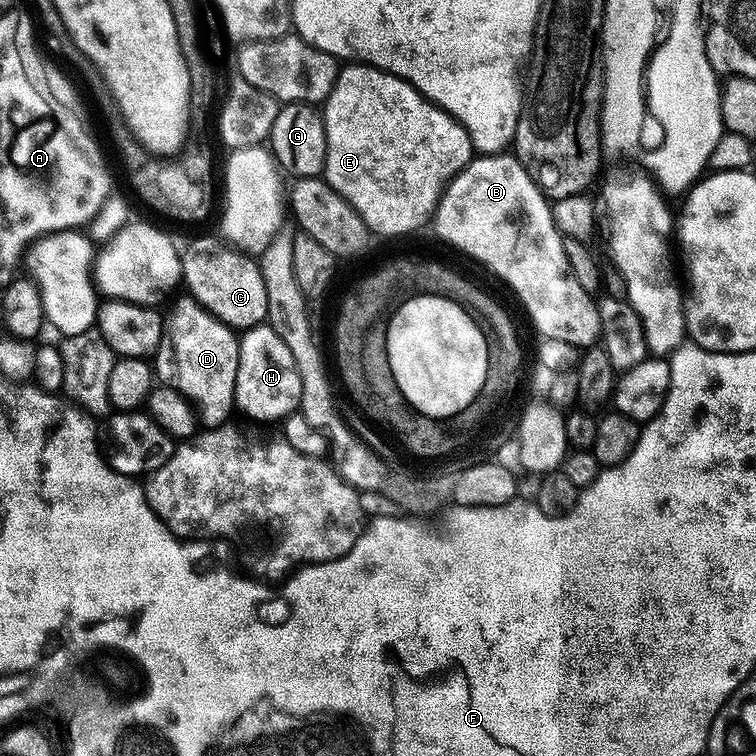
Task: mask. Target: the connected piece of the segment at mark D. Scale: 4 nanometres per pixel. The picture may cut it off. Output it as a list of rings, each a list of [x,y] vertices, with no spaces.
[[[188,294],[173,306],[172,312],[172,320],[170,316],[166,324],[167,339],[172,339],[171,387],[188,401],[205,429],[218,428],[234,412],[234,386],[240,353],[237,333],[217,316],[211,316]]]

